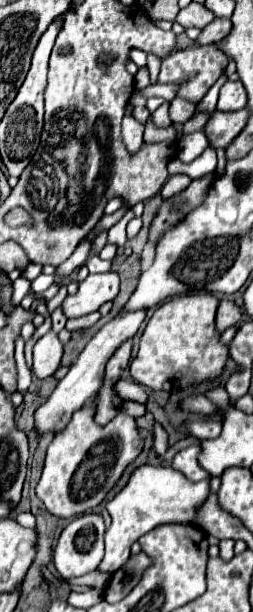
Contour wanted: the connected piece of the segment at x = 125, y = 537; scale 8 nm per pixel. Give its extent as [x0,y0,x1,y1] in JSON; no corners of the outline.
[98,465,208,571]

